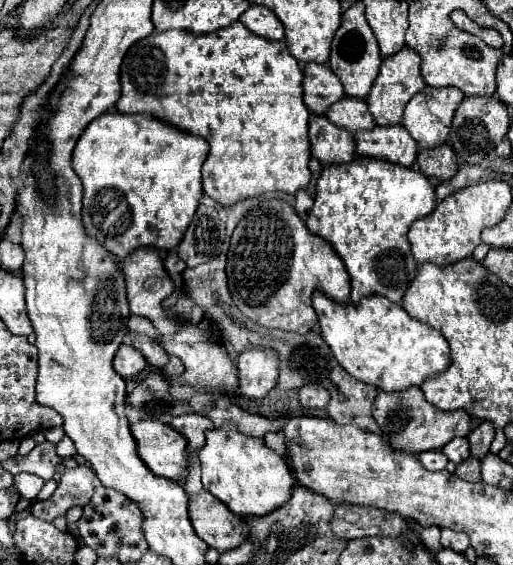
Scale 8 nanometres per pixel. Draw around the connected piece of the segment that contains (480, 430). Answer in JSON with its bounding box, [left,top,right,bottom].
[468,422,494,458]

